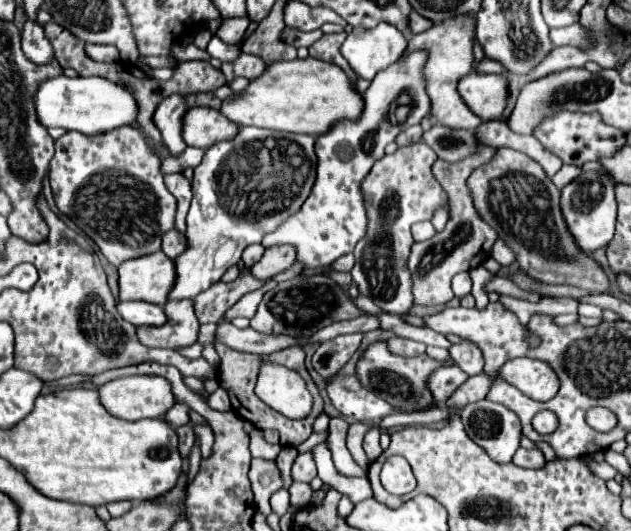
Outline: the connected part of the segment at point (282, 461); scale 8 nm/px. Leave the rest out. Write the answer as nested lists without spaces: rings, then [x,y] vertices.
[[[285,446],[275,460],[275,462],[277,462],[277,466],[279,466],[279,470],[281,470],[281,474],[283,474],[285,488],[289,488],[292,484],[292,477],[289,472],[291,472],[291,467],[296,457],[297,450],[295,448]]]

